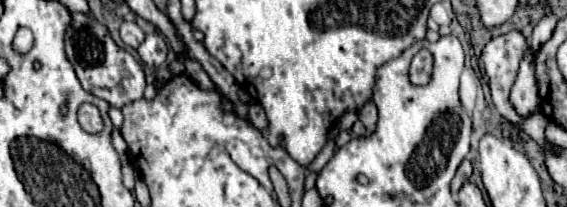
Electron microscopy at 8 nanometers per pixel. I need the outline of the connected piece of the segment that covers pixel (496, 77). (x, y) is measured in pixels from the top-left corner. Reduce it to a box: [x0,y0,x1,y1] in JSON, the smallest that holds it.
[482,31,526,125]

